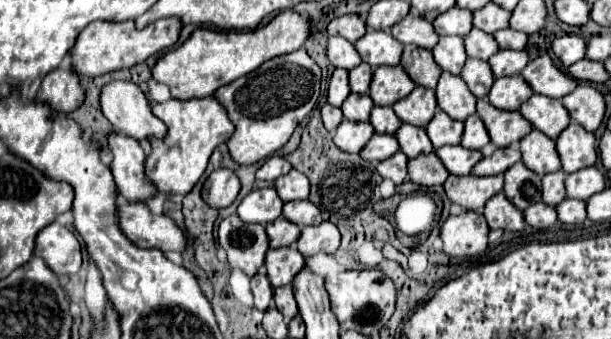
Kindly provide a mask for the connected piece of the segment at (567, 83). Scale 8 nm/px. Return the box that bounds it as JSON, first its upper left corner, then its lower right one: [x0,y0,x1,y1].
[522,56,578,98]

